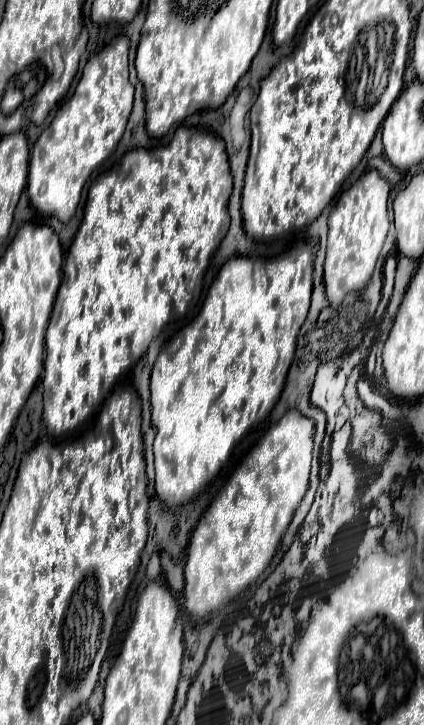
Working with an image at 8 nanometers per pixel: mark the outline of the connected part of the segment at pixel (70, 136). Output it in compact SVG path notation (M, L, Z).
M118 35L98 51L86 65L70 101L58 109L50 127L38 137L28 171L28 197L36 211L68 223L80 203L86 179L120 141L134 103L134 87L128 81L128 49L130 39Z

